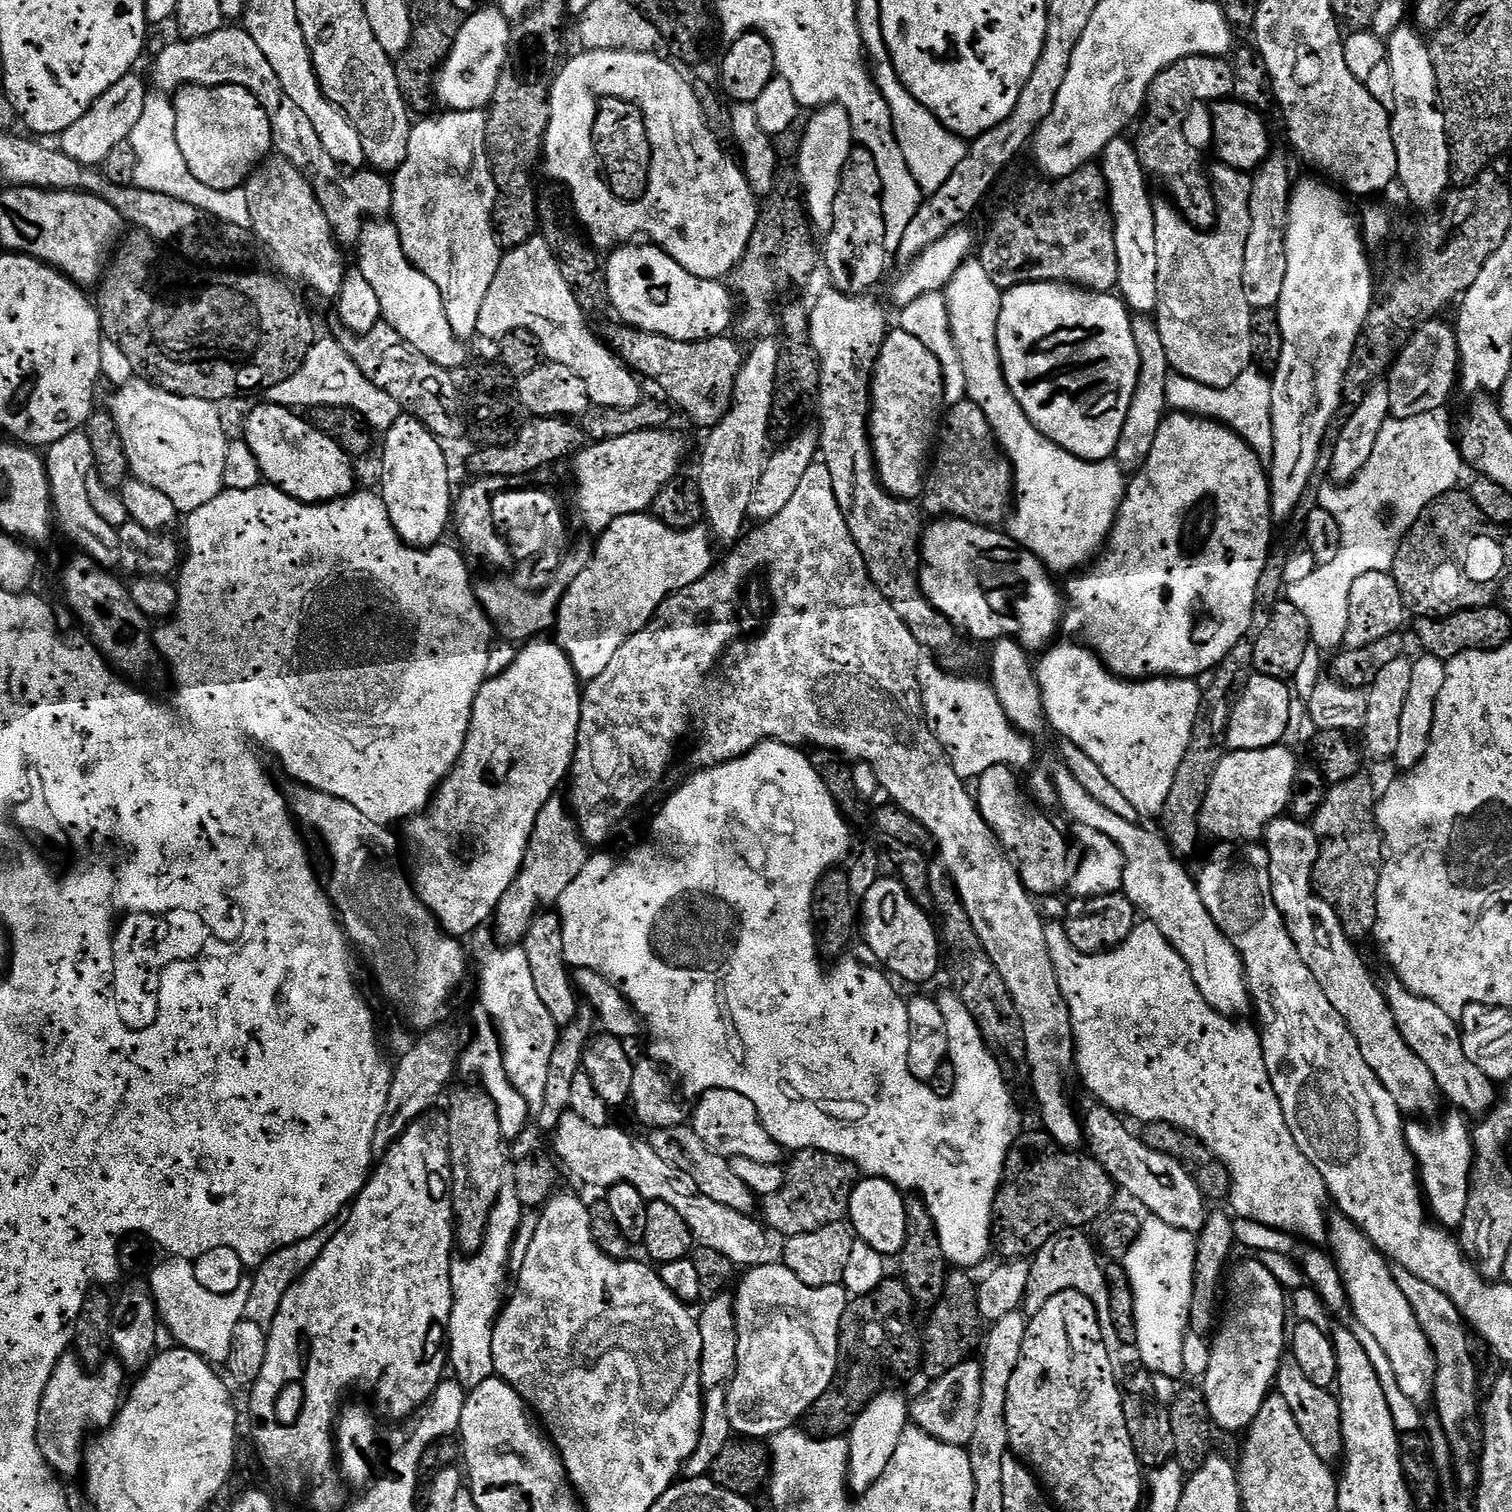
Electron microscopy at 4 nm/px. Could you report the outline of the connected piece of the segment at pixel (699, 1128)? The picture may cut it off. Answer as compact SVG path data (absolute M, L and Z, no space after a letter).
M712 1088L701 1093L699 1102L693 1107L691 1126L693 1133L711 1149L716 1156L727 1160L738 1157L750 1158L763 1165L779 1165L784 1149L769 1134L767 1125L760 1119L756 1107L745 1095L725 1088Z

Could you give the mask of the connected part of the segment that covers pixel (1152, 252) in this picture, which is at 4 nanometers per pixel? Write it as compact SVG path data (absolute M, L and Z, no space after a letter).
M1119 136L1112 139L1100 158L1100 169L1109 188L1109 209L1114 217L1116 257L1118 258L1118 292L1125 305L1136 314L1152 314L1158 305L1158 246L1156 245L1156 210L1148 201L1147 175L1135 145Z

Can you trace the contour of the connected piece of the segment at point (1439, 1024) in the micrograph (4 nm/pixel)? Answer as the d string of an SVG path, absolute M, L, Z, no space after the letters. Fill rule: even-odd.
M1405 995L1404 1004L1393 1003L1396 1028L1403 1040L1426 1063L1436 1080L1437 1089L1445 1092L1465 1113L1476 1112L1479 1108L1489 1107L1488 1099L1492 1096L1493 1081L1468 1060L1461 1044L1461 1029L1454 1023L1447 1007L1434 1003L1423 996ZM1488 1104L1488 1105L1487 1105ZM1468 1111L1468 1112L1467 1112Z

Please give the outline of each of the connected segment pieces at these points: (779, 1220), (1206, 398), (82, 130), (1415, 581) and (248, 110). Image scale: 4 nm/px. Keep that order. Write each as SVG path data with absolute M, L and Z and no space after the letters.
M811 1150L797 1151L795 1156L796 1169L792 1172L793 1180L791 1176L784 1187L771 1196L770 1204L776 1213L766 1222L773 1233L780 1231L781 1237L784 1238L810 1234L816 1228L839 1221L845 1215L846 1193L854 1180L854 1176L848 1173L849 1165L838 1156Z
M1256 371L1243 372L1239 382L1231 388L1211 388L1194 380L1187 380L1179 374L1173 375L1166 386L1168 408L1180 414L1195 414L1223 422L1233 432L1243 436L1251 444L1253 452L1263 454L1265 459L1270 460L1273 456L1271 379Z
M137 73L124 76L114 87L99 97L95 104L88 109L86 115L60 134L59 149L75 161L87 168L98 168L108 159L112 152L120 145L125 145L130 134L144 113L148 89Z
M1453 490L1447 492L1445 496L1440 496L1425 510L1411 528L1404 533L1403 540L1397 548L1396 557L1390 571L1396 580L1398 590L1402 594L1404 603L1409 613L1417 612L1417 617L1446 617L1452 616L1455 612L1461 612L1467 608L1487 608L1497 599L1498 584L1488 580L1485 584L1471 584L1467 580L1468 572L1462 565L1456 564L1456 555L1464 548L1464 543L1468 540L1471 532L1480 532L1486 527L1483 514L1478 510L1478 506L1473 502L1471 495L1467 491Z
M241 85L182 87L175 93L177 142L194 178L218 191L239 189L273 151L272 120L259 97Z

